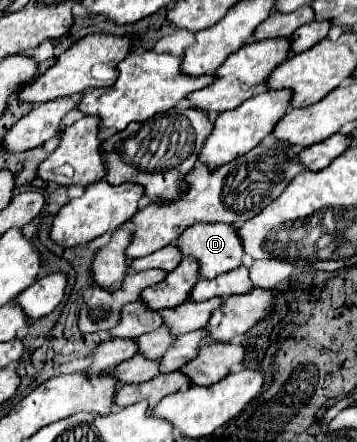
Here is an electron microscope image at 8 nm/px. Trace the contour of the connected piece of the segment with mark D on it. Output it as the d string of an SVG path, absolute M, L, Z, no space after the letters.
M195 223L177 239L177 247L199 259L201 277L207 279L239 267L245 253L237 227L227 223Z

